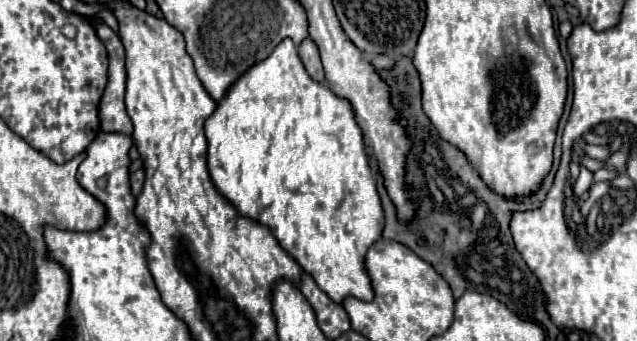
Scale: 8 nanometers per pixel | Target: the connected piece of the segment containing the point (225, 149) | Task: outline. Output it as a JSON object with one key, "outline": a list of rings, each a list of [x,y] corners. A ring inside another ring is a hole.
{"outline":[[[282,39],[266,59],[254,63],[244,75],[240,75],[232,83],[232,87],[228,89],[224,99],[218,103],[214,113],[206,119],[204,131],[206,131],[206,139],[208,139],[208,169],[210,169],[210,177],[212,177],[214,185],[218,187],[218,191],[226,199],[230,199],[230,203],[234,203],[234,207],[238,207],[238,211],[242,211],[242,215],[250,215],[254,221],[268,225],[272,229],[274,237],[280,241],[280,245],[298,261],[298,265],[306,273],[310,273],[314,277],[318,287],[324,293],[328,293],[328,297],[334,303],[342,303],[342,299],[346,295],[354,295],[358,299],[371,301],[374,298],[374,291],[370,279],[366,279],[366,271],[362,271],[362,255],[366,255],[368,247],[380,239],[382,229],[384,229],[384,211],[382,211],[380,195],[376,191],[376,179],[372,175],[370,161],[368,161],[368,155],[364,149],[364,135],[356,123],[352,105],[346,99],[334,95],[334,91],[330,91],[328,85],[314,81],[306,73],[304,65],[298,57],[298,49],[290,39]]]}

